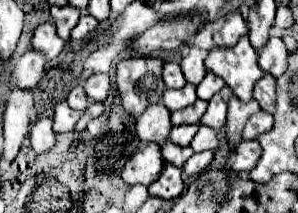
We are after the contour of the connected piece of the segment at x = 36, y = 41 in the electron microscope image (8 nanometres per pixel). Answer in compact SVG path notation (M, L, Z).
M45 22L45 24L37 26L37 30L33 34L33 40L31 40L31 48L33 50L43 52L43 56L47 60L53 60L53 58L59 56L63 46L65 46L65 42L57 36L55 26L51 22Z

